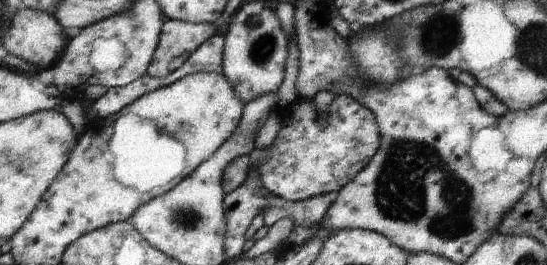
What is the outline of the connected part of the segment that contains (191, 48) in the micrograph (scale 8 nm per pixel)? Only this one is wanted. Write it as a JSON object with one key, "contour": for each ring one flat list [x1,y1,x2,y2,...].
{"contour":[[168,19,162,26,155,56,146,75,162,78,178,70,178,67,215,32,215,24]]}

